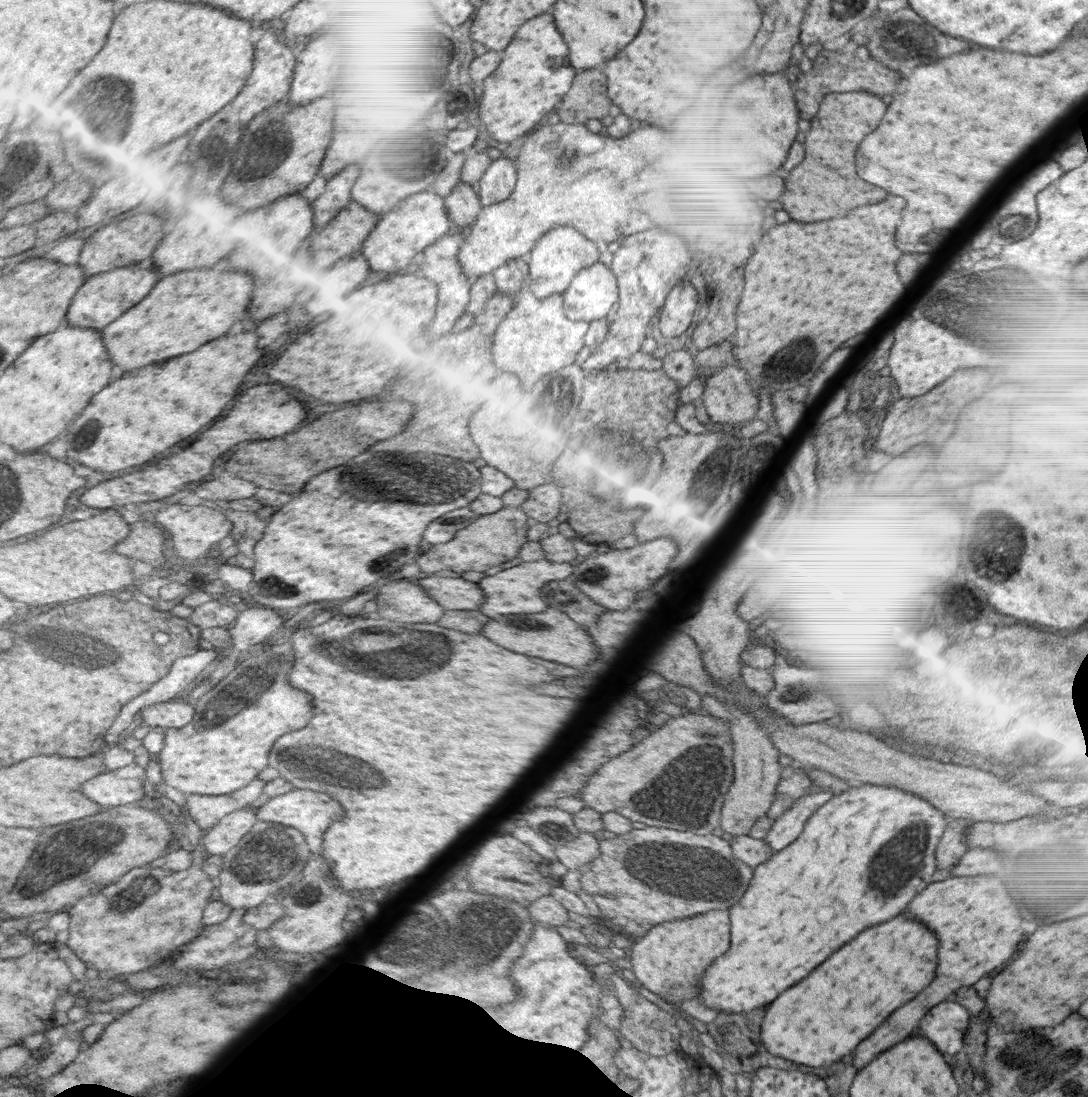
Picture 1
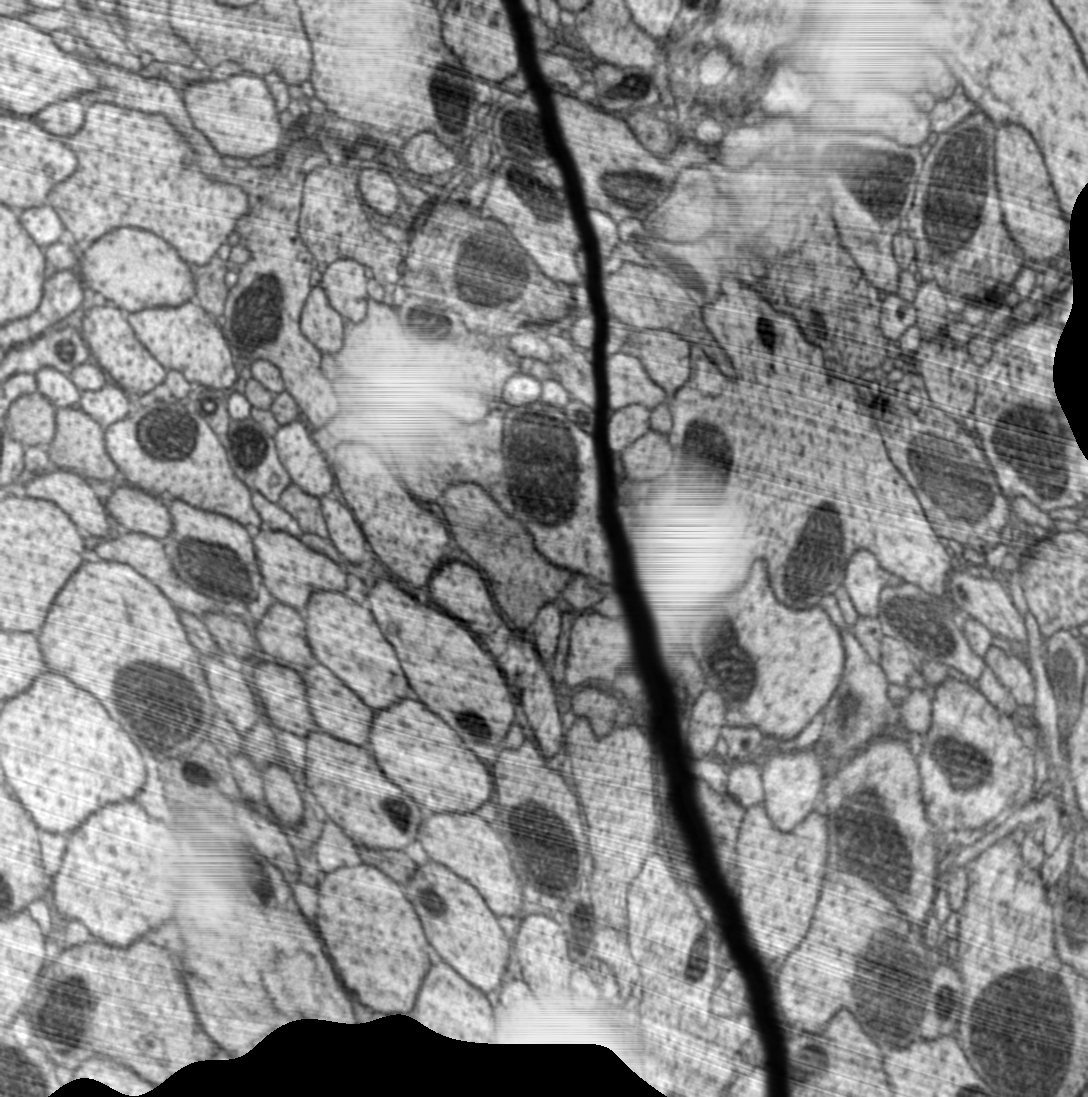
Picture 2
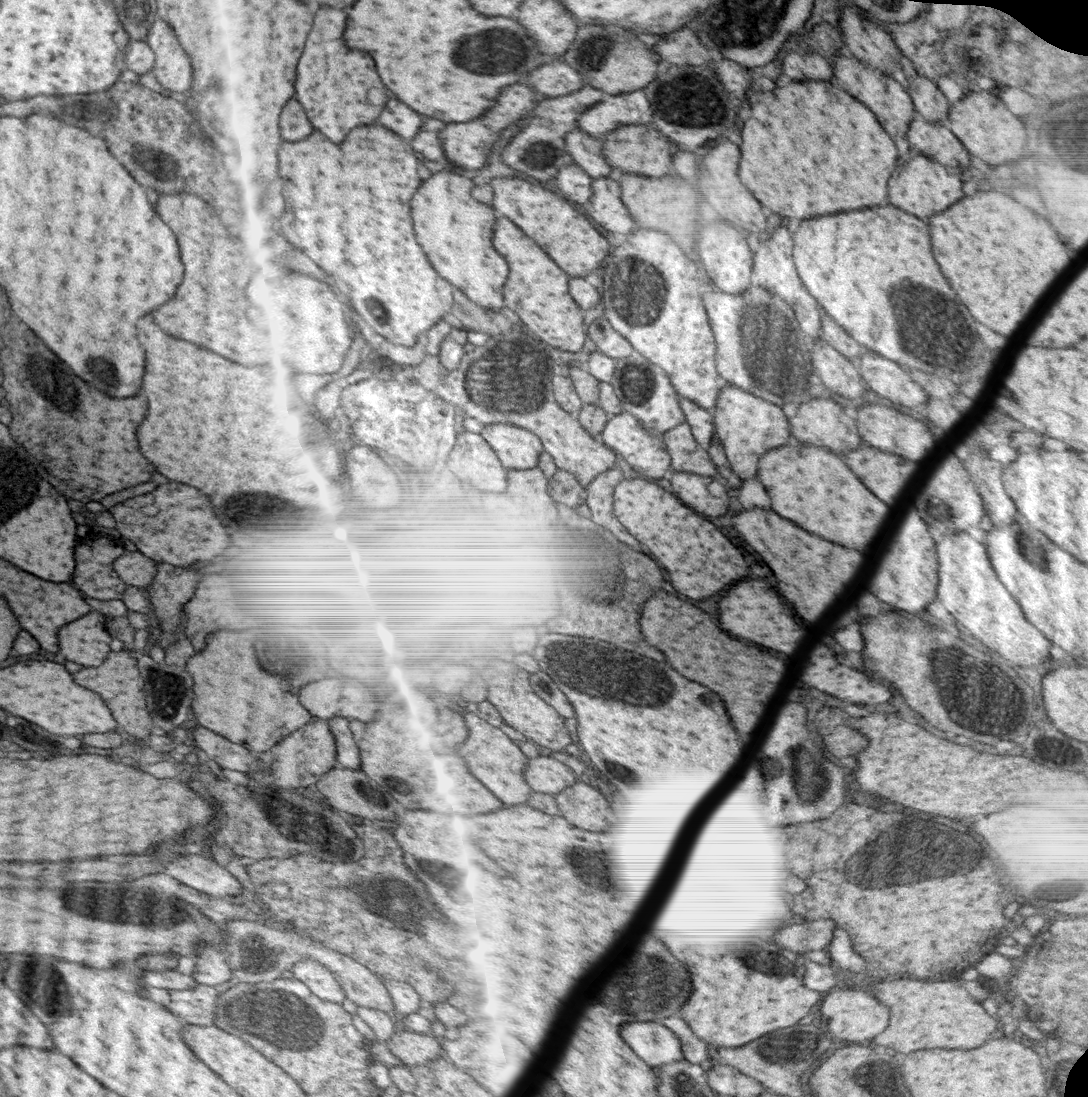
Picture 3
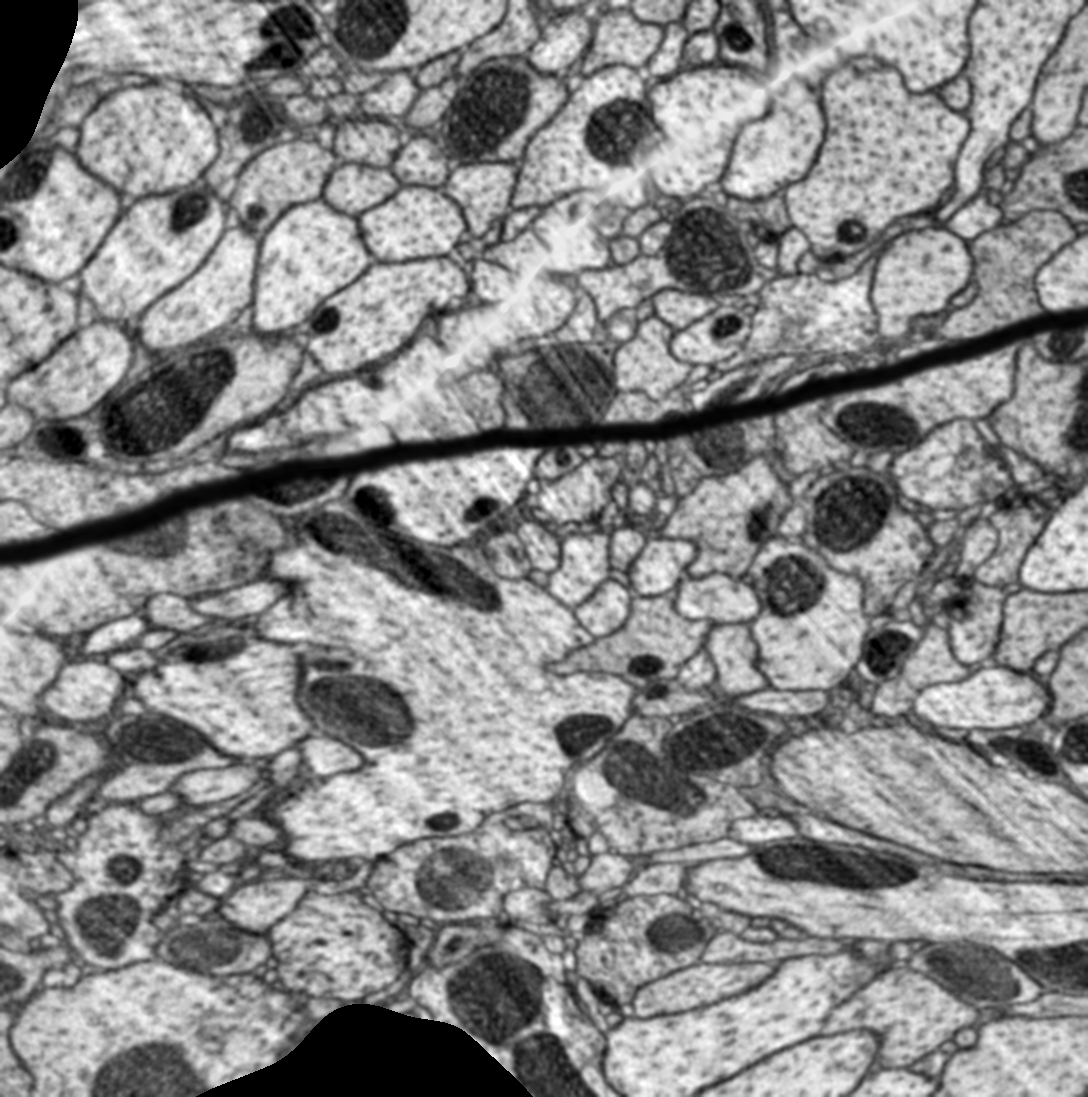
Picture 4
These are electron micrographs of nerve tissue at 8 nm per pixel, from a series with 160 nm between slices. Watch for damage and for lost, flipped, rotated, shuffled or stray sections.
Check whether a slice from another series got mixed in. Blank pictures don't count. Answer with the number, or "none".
none

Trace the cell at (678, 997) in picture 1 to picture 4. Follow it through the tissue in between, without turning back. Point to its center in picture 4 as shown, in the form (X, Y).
(701, 984)

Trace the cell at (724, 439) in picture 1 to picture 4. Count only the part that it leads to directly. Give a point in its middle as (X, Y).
(724, 521)

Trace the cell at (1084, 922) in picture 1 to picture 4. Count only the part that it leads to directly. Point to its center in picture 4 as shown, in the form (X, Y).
(1017, 1064)

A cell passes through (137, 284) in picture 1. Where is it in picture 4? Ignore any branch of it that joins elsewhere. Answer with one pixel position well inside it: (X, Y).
(351, 189)

